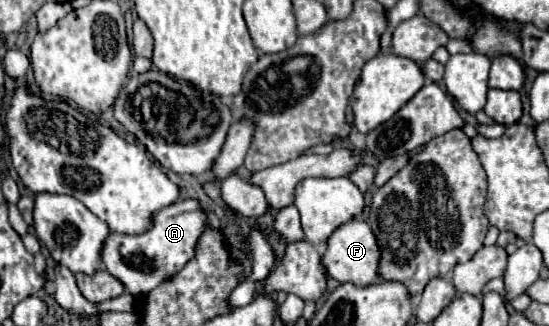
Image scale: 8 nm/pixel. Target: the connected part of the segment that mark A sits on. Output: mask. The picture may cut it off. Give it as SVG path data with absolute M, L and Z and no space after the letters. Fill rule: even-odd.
M179 200L153 216L153 228L139 236L111 234L103 246L103 266L115 276L129 294L147 296L177 274L193 256L201 234L207 230L207 216L197 200Z

